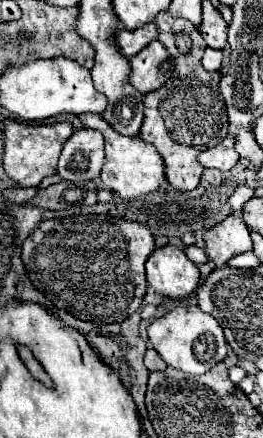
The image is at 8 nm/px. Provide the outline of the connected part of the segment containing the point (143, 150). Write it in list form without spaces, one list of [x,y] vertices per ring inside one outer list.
[[[85,113],[79,115],[85,127],[89,129],[99,129],[105,137],[105,165],[101,169],[101,185],[105,189],[115,191],[123,199],[137,199],[145,197],[149,191],[157,191],[165,181],[165,163],[163,157],[157,153],[157,149],[149,143],[145,143],[139,137],[125,137],[117,133],[107,121],[103,121],[99,115]]]

